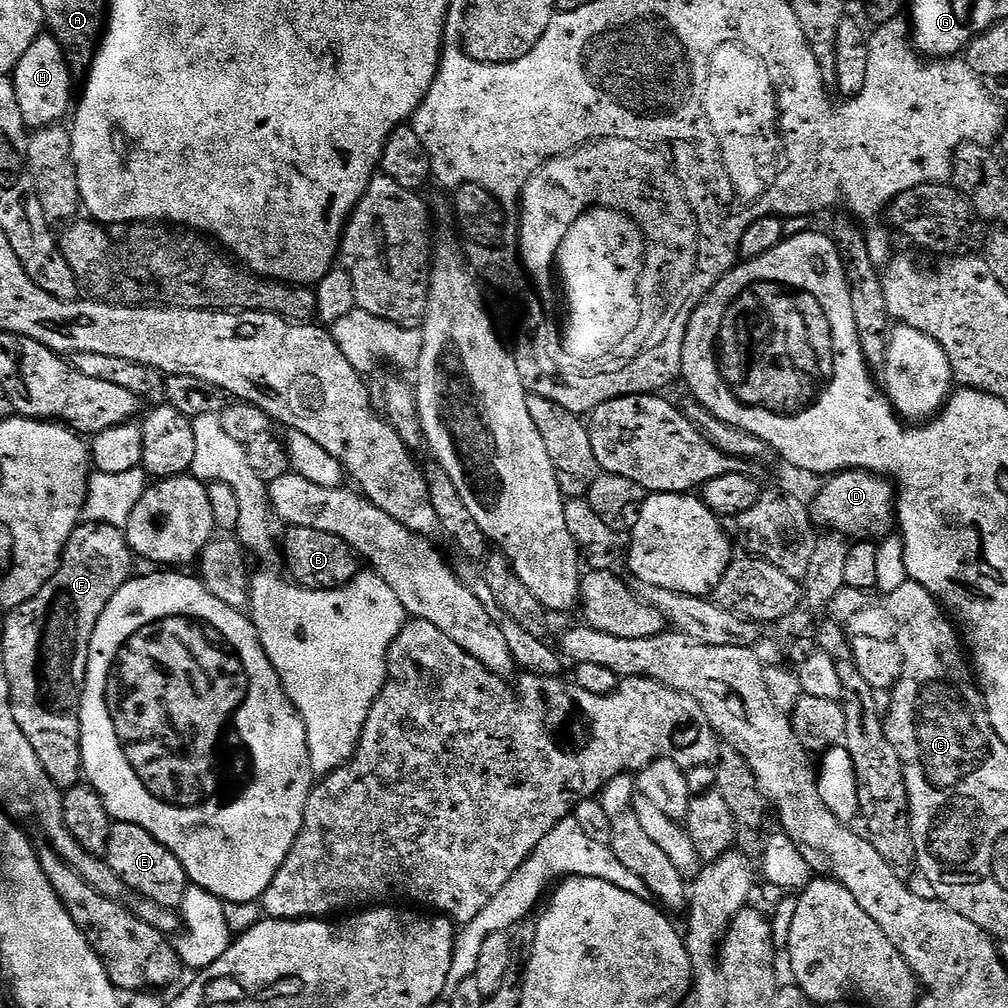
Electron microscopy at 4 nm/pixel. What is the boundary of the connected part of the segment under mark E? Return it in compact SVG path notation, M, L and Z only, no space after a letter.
M125 820L113 823L106 849L106 859L115 870L121 881L128 883L141 895L155 900L158 904L167 905L168 899L179 898L190 886L188 872L178 857L165 844L158 842L154 834L150 834L142 826L131 824Z

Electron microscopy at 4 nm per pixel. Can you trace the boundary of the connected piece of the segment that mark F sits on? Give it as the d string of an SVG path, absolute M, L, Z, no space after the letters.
M81 522L70 534L68 544L64 547L64 555L60 558L59 568L42 586L42 590L38 590L38 594L34 594L34 598L22 602L22 606L11 609L7 613L8 621L4 624L4 652L2 652L2 658L6 662L6 678L10 682L10 698L12 699L14 716L18 718L18 722L26 736L30 738L46 772L64 790L73 788L75 784L81 783L82 780L84 759L82 758L82 746L80 745L80 700L84 696L84 679L88 673L88 651L90 650L92 635L98 626L98 618L102 618L102 610L106 610L110 598L114 598L114 594L118 594L120 587L133 575L132 560L134 561L132 547L128 545L128 537L121 529L110 524Z

